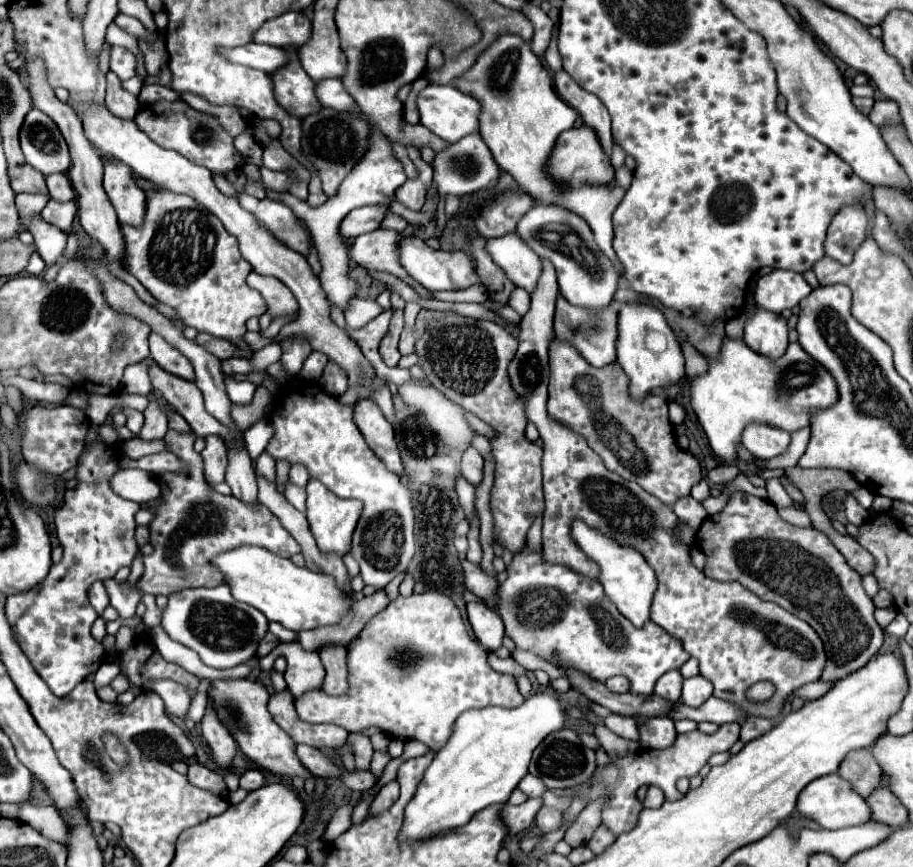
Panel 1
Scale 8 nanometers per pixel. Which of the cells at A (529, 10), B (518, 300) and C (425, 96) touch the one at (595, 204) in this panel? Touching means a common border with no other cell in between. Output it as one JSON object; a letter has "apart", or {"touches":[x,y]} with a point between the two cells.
{"A":{"touches":[533,52]},"B":"apart","C":{"touches":[475,99]}}

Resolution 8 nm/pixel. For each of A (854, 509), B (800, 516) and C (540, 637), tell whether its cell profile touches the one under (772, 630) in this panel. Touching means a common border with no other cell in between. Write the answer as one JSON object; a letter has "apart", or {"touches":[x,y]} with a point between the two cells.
{"A":"apart","B":"apart","C":{"touches":[566,566]}}

